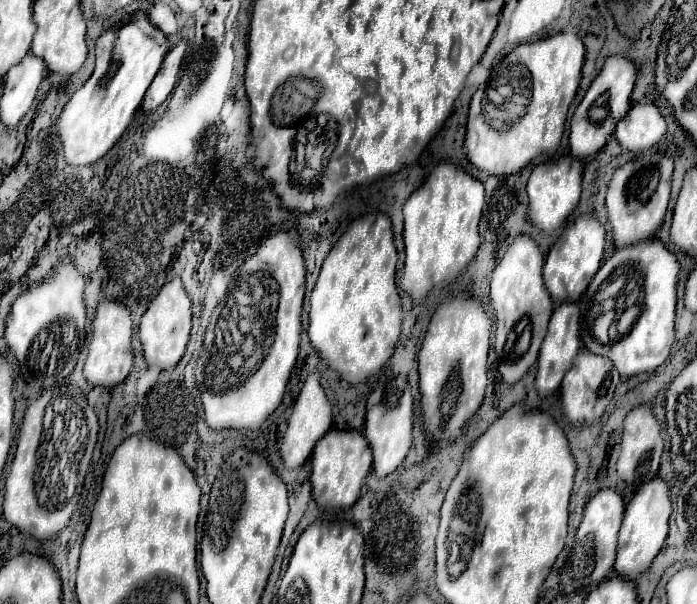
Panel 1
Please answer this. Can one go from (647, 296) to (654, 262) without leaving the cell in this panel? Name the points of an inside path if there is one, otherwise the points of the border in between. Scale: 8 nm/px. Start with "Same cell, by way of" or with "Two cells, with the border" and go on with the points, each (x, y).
Same cell, by way of (662, 284)

